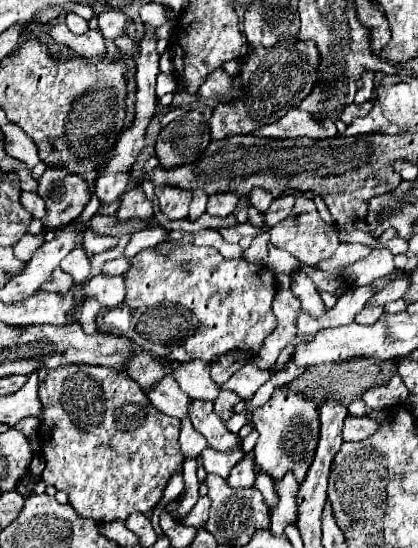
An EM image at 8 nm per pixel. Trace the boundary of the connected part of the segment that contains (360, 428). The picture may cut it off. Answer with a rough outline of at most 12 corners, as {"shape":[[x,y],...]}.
{"shape":[[347,415],[345,441],[363,441],[379,431],[383,419]]}

